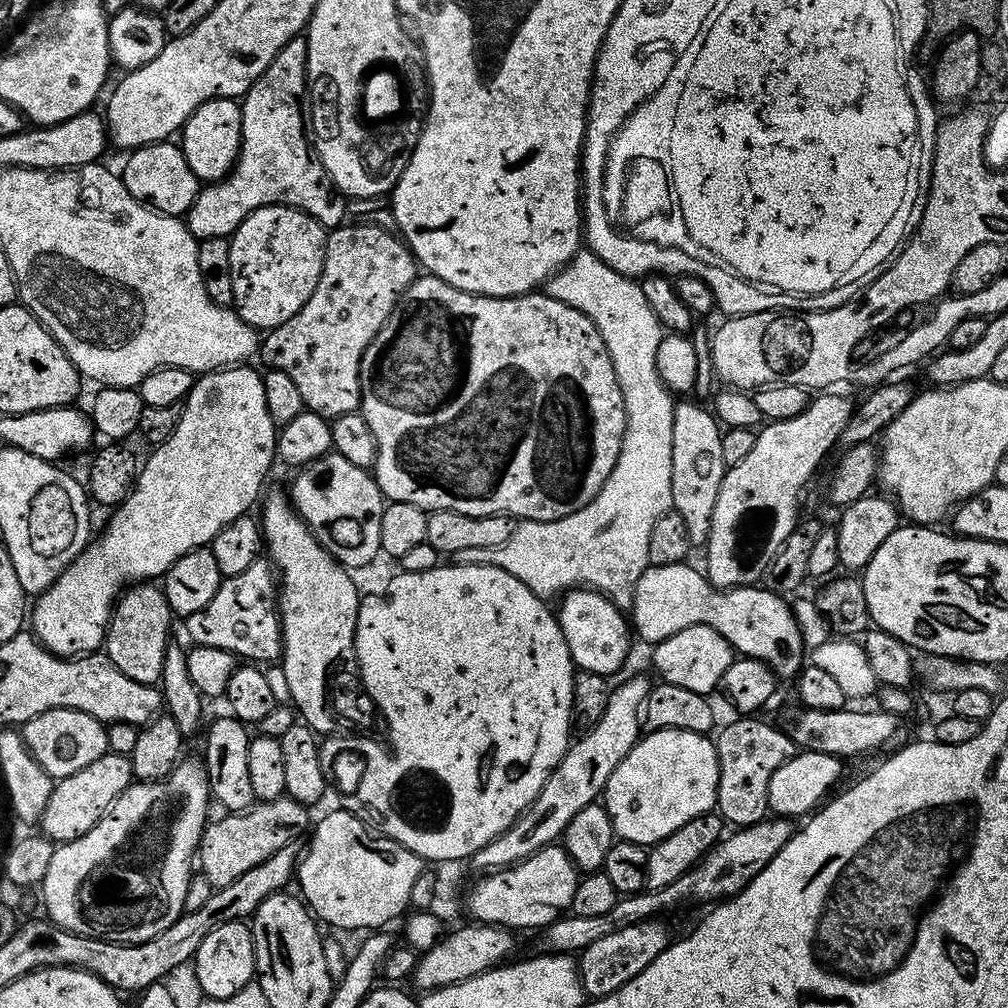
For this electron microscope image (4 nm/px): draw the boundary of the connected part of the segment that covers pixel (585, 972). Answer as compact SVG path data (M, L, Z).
M651 918L638 921L637 924L625 926L622 930L615 930L596 942L586 945L578 952L578 967L580 978L584 982L585 997L609 996L618 991L630 978L642 974L662 950L666 950L673 943L674 936L668 933L668 928L663 919Z

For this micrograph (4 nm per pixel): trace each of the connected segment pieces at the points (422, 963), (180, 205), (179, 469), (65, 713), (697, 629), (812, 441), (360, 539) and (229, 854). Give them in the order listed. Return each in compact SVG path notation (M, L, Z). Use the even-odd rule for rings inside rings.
M467 923L454 929L452 933L449 931L444 934L432 949L419 953L416 968L410 977L411 983L416 983L420 990L461 984L464 980L489 972L491 968L501 967L511 957L508 955L516 940L509 929L501 928L499 924Z
M179 143L148 144L145 148L129 151L127 156L122 179L132 197L147 204L155 212L163 212L165 216L183 217L196 201L202 181L194 174L194 170L190 170L190 162L186 162Z
M229 366L227 368L217 368L215 372L205 372L193 383L191 390L188 392L186 399L183 401L180 410L180 421L174 430L174 434L170 434L170 438L166 438L166 442L155 445L151 449L152 457L148 461L143 461L142 467L139 469L136 477L136 487L121 504L115 505L112 517L108 520L108 525L104 528L104 533L100 537L93 539L88 547L84 549L80 555L73 558L70 566L66 566L66 570L62 573L54 583L50 585L45 592L39 593L35 597L36 605L30 608L30 628L37 640L56 656L71 658L81 654L87 654L97 651L105 643L108 635L108 622L112 618L112 609L116 607L116 601L121 592L125 591L129 586L137 582L148 582L153 578L163 577L168 568L178 562L178 558L182 558L182 554L186 554L195 548L203 548L211 545L212 539L224 529L227 524L234 522L234 518L245 515L249 511L248 508L261 495L260 487L264 484L264 479L268 476L268 471L272 468L272 460L277 459L276 455L276 438L278 429L276 423L270 418L270 410L266 410L266 390L262 390L263 375L254 369L248 368L252 366Z
M65 708L46 710L22 725L24 747L38 762L38 766L42 766L42 770L53 778L74 774L82 770L82 766L90 766L94 758L106 755L109 752L107 734L107 727L90 714Z
M695 624L686 630L678 630L670 638L666 638L651 649L652 664L661 681L674 686L686 686L686 690L694 690L698 694L708 696L715 693L720 686L722 674L726 674L726 666L734 659L734 649L726 642L718 630L708 624Z
M828 390L817 395L820 396L817 400L816 397L809 399L806 410L802 410L802 414L794 414L794 418L765 423L756 432L756 441L750 454L746 454L738 466L725 471L722 486L718 490L718 502L714 502L714 518L706 545L706 575L715 588L723 590L755 585L763 577L765 568L772 564L778 550L782 550L782 542L790 538L790 530L794 530L801 515L800 495L803 494L808 479L815 474L824 455L832 447L837 447L842 430L846 430L846 422L850 422L852 417L853 401L848 401L844 396L835 396L834 393L835 391Z
M331 451L305 464L295 476L296 481L290 487L292 507L316 535L317 542L339 564L349 570L357 570L381 555L380 535L386 497L369 469L359 468L342 454Z
M281 798L257 802L247 812L234 812L221 820L211 821L200 835L198 849L198 868L205 878L212 884L213 889L230 886L232 882L241 878L248 870L254 869L288 843L295 841L300 832L308 824L309 809L296 800Z

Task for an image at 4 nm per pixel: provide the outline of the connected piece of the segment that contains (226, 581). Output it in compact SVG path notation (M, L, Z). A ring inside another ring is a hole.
M261 558L256 560L250 566L246 566L246 570L242 570L242 574L234 574L233 576L225 576L220 581L218 590L214 594L214 598L210 598L210 602L202 610L198 610L194 614L190 614L186 617L186 624L188 624L188 636L192 639L193 645L200 645L202 647L217 647L218 650L224 650L226 652L232 652L237 658L243 658L248 662L260 662L256 660L272 660L268 662L276 662L281 659L282 656L282 641L280 639L280 614L278 611L278 580L274 575L274 568L267 559Z

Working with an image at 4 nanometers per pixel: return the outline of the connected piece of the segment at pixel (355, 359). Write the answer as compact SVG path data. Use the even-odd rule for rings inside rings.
M345 222L338 228L331 229L327 233L324 242L324 269L318 278L318 286L314 286L314 294L310 294L310 298L306 302L306 306L302 306L302 310L298 310L298 314L294 314L294 318L286 318L286 322L282 322L282 326L271 329L267 333L268 336L259 341L258 356L259 359L265 360L268 368L277 368L282 370L282 374L290 374L292 379L298 386L298 390L302 394L302 402L305 409L309 412L316 412L319 416L325 418L335 418L340 415L350 414L357 411L360 406L360 363L362 362L362 354L366 350L366 346L370 346L370 342L374 338L374 334L378 334L378 330L382 330L382 326L386 322L386 318L390 318L390 314L395 310L396 304L400 297L404 295L413 280L418 275L418 261L412 255L412 249L404 243L399 235L387 232L384 228L379 228L376 224L351 224Z

